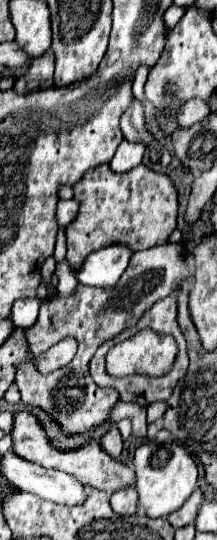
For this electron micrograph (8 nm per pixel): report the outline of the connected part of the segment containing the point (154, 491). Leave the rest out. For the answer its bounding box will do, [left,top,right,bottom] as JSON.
[135,443,197,517]

